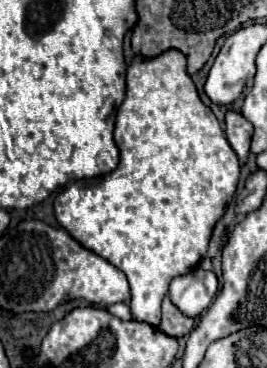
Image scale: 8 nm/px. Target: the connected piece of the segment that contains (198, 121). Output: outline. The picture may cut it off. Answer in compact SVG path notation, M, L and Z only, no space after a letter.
M167 49L151 59L133 57L127 67L127 97L117 111L113 135L121 151L117 169L105 177L75 181L65 187L55 199L55 217L75 241L127 275L133 319L159 327L161 301L169 291L171 279L189 273L207 255L213 225L223 217L237 191L239 161L225 139L219 119L201 101L187 73L187 59L179 49Z

